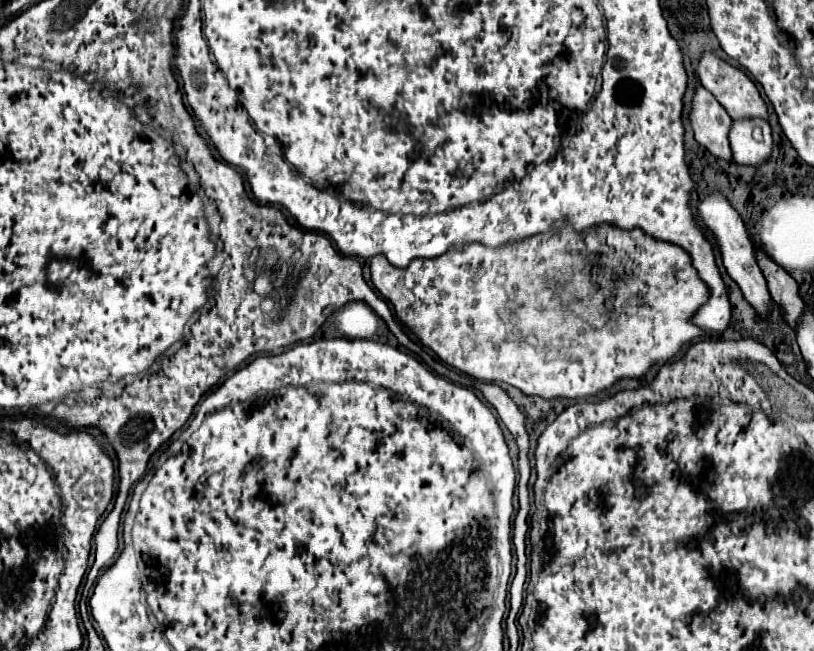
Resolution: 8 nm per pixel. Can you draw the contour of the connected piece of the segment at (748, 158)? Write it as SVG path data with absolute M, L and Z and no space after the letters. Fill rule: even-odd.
M743 119L743 121L733 121L731 127L731 151L735 163L759 167L771 155L773 151L773 137L771 137L771 127L763 119ZM753 129L761 129L761 139L757 141L753 137Z

